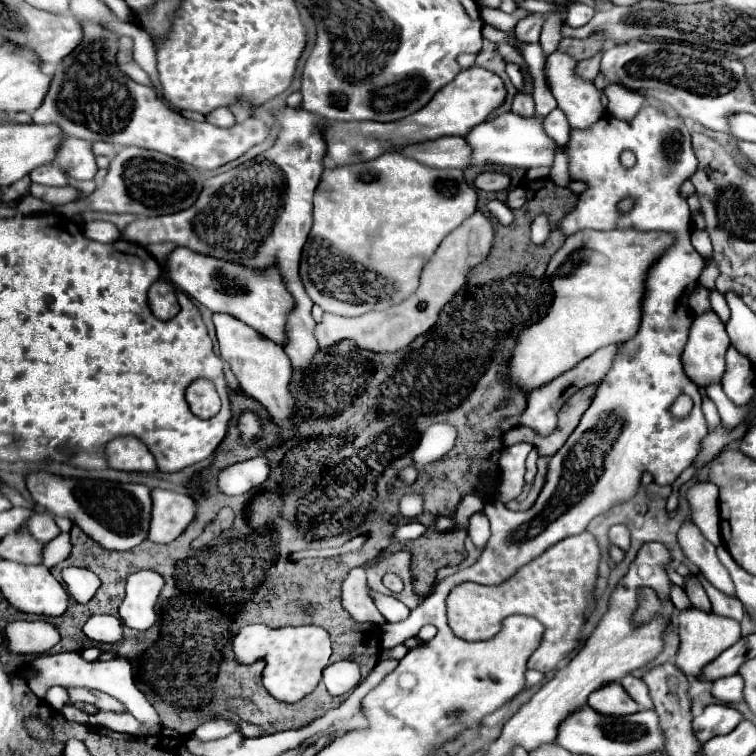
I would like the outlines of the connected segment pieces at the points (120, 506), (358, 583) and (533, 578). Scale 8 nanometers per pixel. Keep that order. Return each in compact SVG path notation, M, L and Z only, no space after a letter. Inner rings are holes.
M33 473L27 477L27 489L37 505L45 507L55 517L71 519L89 539L107 551L129 551L147 539L151 523L151 489L147 485Z
M367 563L351 569L349 577L343 581L343 587L341 587L341 605L343 605L343 609L347 609L351 619L357 623L383 625L385 623L383 615L379 613L379 609L367 595L369 587L363 581L365 569L367 569Z
M581 533L575 539L563 539L499 587L485 587L477 583L463 583L455 587L447 597L449 627L461 639L479 641L491 639L499 633L505 617L531 615L545 625L545 635L527 667L543 673L555 671L555 667L581 645L585 611L589 607L589 593L595 591L599 561L601 549L591 533Z

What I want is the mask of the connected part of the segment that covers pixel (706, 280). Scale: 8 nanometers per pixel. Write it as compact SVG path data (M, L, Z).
M711 259L711 261L707 263L707 267L703 269L699 283L701 283L703 287L707 287L707 289L713 289L713 287L715 287L717 277L719 277L719 265L717 265L717 261L715 261L715 259Z

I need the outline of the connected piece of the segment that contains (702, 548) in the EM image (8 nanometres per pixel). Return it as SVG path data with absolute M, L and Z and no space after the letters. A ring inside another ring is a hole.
M691 521L683 523L683 527L679 531L679 543L681 543L683 553L699 567L701 575L705 579L709 579L709 583L713 583L713 587L717 587L725 595L737 597L729 571L717 559L715 545L709 543Z

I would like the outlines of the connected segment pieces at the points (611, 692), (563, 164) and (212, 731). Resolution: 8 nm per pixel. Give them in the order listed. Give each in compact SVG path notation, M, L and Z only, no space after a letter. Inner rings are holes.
M611 683L599 691L595 691L589 697L589 705L603 715L615 715L615 717L623 717L623 715L633 715L643 711L643 707L639 707L639 703L635 703L627 691L623 691L623 687L619 683Z
M557 153L555 157L555 163L551 167L551 181L555 181L557 185L569 185L571 183L571 177L569 177L569 167L567 167L567 153Z
M211 719L203 725L197 727L197 731L193 733L197 739L201 741L213 741L213 739L221 739L221 737L227 737L231 733L235 733L237 727L231 723L231 721L225 721L225 719Z

